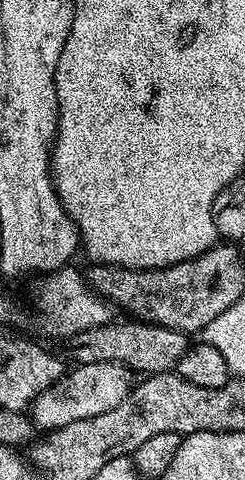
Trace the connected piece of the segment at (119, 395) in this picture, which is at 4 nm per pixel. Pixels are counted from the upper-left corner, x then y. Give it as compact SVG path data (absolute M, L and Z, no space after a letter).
M83 362L73 368L75 370L71 374L69 371L59 382L52 384L52 388L40 392L37 400L34 401L34 405L29 407L28 415L30 421L34 423L39 431L59 430L76 420L100 416L100 412L112 412L112 408L116 408L130 397L130 392L136 385L135 371L128 366L120 365L118 362Z

